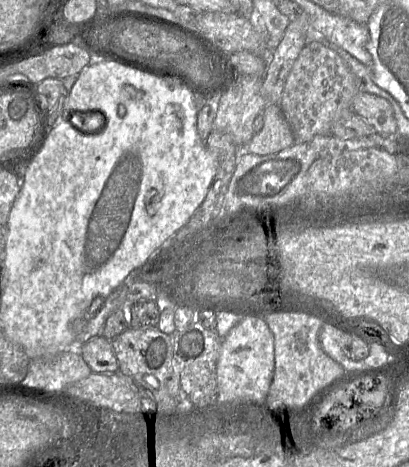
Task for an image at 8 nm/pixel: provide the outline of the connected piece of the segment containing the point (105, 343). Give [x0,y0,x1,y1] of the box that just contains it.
[80,335,118,373]

